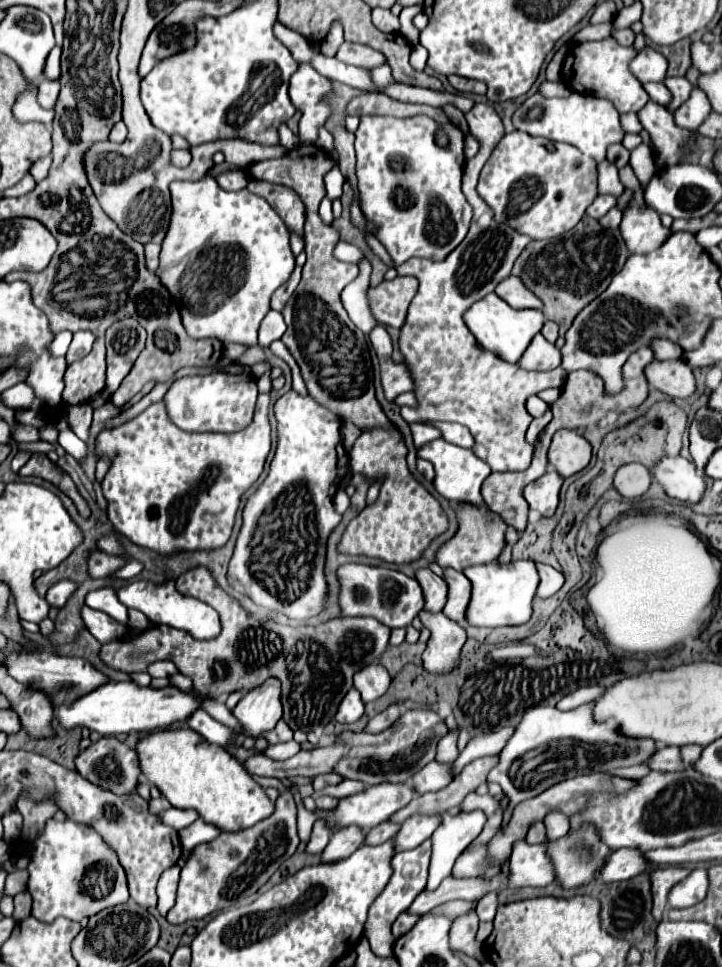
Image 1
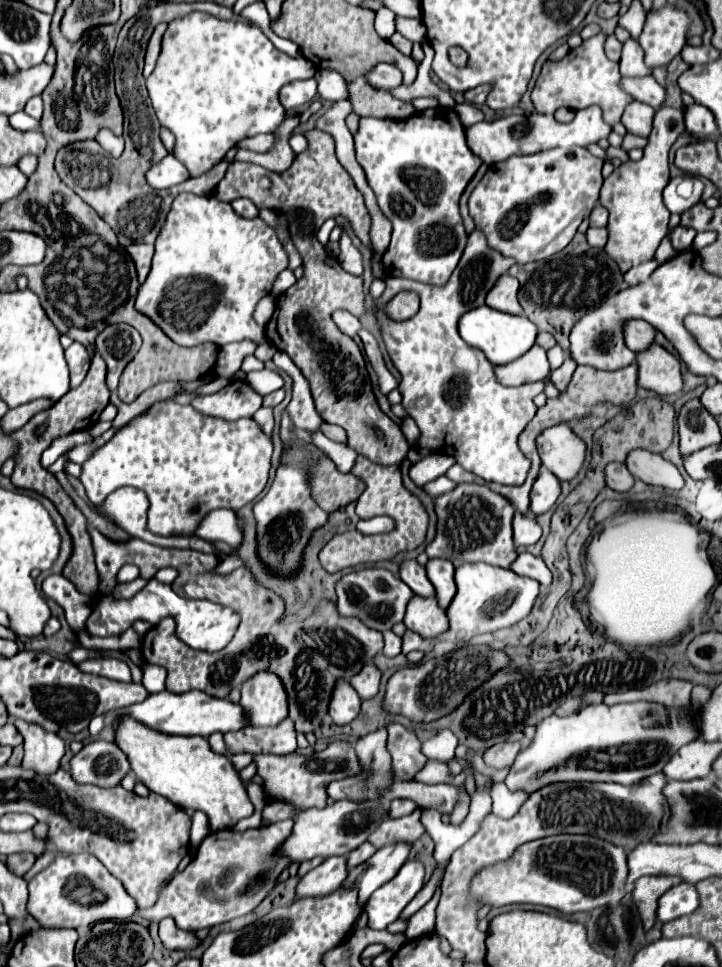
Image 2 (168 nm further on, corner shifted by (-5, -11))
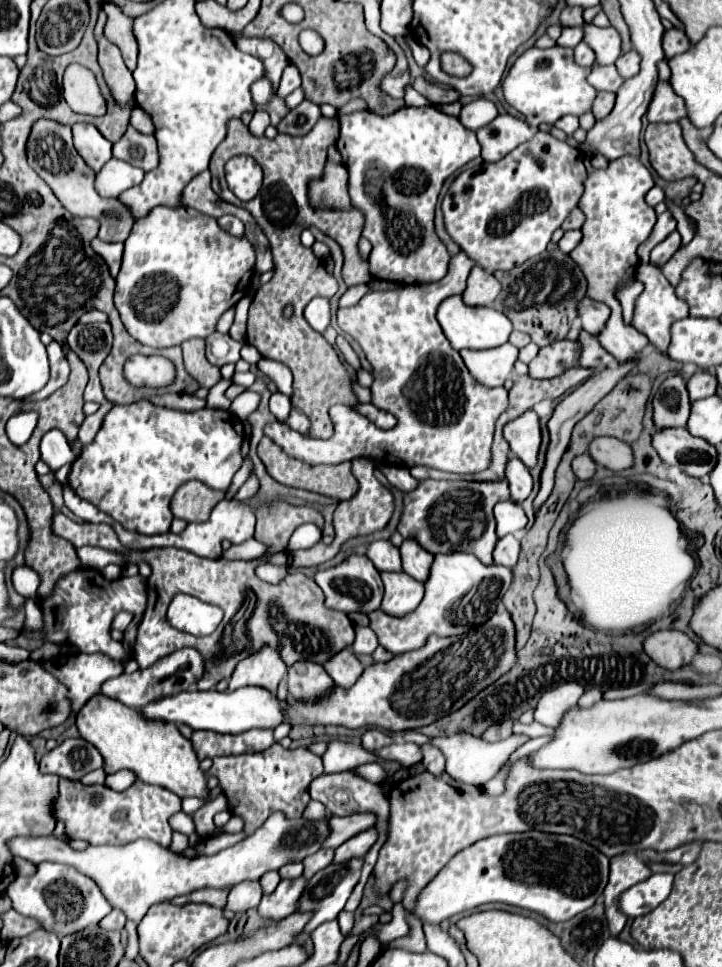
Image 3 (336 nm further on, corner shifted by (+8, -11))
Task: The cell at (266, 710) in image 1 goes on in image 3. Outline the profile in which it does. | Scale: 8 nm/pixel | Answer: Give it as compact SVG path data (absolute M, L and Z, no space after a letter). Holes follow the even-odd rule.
M261 648L247 660L241 660L231 676L229 690L243 686L259 686L277 694L279 682L287 676L287 666L279 660L279 652L273 648Z

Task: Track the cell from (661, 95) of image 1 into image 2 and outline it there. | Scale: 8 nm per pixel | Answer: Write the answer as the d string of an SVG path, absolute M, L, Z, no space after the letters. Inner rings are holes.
M622 76L620 88L624 88L624 92L628 92L634 100L650 104L656 110L664 102L664 88L654 80L654 76L640 76L640 78Z

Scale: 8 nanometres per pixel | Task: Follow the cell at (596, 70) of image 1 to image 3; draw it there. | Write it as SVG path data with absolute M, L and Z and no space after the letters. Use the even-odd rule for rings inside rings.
M531 48L525 50L511 66L509 74L503 80L503 94L505 100L515 110L519 110L531 126L539 126L541 122L553 124L565 114L583 116L585 112L591 112L597 90L591 88L591 84L587 82L587 72L591 72L591 68L579 66L573 58L571 48Z

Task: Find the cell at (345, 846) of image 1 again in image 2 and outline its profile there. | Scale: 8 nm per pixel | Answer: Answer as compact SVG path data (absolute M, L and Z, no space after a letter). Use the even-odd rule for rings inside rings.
M330 856L318 868L310 870L304 878L300 878L296 886L296 898L326 896L344 882L344 876L346 876L346 858Z

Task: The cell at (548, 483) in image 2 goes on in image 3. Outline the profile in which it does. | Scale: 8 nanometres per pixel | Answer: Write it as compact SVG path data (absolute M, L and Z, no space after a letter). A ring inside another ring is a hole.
M511 454L511 460L507 464L507 482L511 490L511 500L521 504L533 490L533 478L529 474L529 468Z

